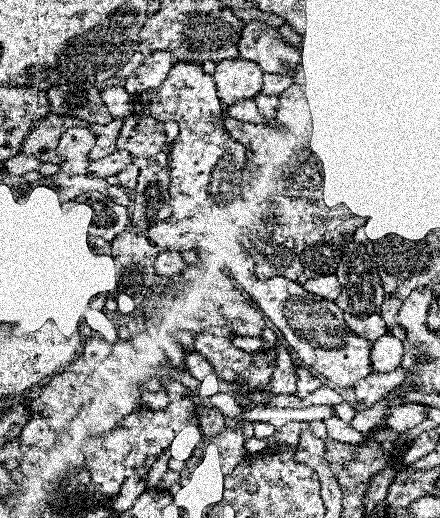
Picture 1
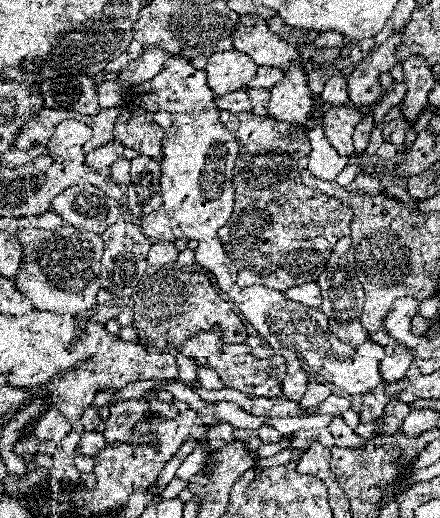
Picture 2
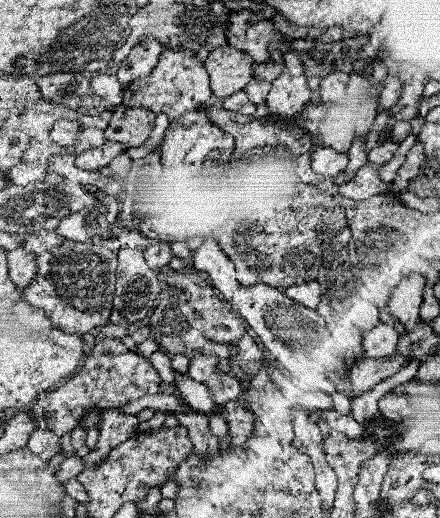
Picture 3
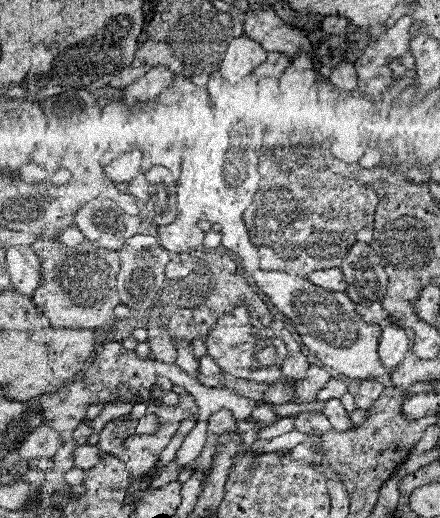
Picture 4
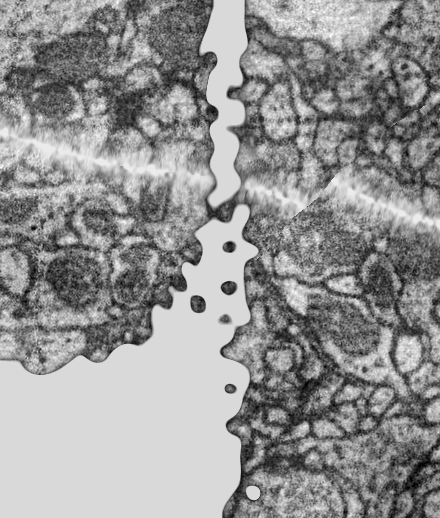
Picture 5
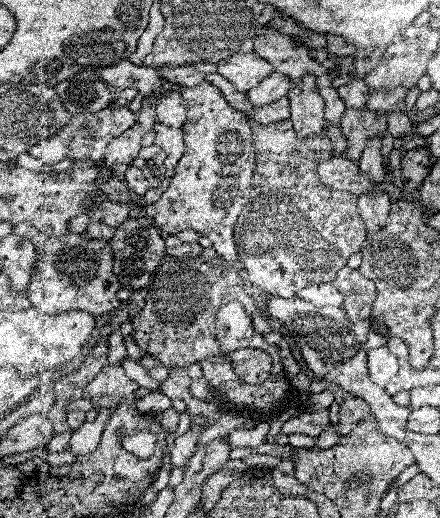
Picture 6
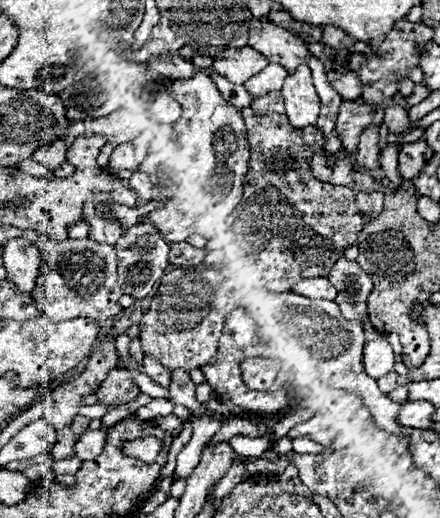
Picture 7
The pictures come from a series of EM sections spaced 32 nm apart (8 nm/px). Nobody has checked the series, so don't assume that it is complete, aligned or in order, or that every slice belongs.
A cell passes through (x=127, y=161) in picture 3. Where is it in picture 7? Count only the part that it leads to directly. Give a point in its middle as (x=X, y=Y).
(x=140, y=184)

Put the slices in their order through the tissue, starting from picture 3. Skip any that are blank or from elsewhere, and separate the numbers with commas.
3, 1, 2, 4, 5, 7, 6

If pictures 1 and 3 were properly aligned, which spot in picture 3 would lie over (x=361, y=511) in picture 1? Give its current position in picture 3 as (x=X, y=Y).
(x=356, y=500)

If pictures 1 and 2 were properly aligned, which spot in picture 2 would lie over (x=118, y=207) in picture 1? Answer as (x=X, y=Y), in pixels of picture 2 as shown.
(x=110, y=199)

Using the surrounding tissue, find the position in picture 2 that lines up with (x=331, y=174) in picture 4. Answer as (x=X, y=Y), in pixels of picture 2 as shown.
(x=307, y=190)

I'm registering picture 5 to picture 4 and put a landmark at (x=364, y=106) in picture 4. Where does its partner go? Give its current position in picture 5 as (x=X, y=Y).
(x=344, y=127)

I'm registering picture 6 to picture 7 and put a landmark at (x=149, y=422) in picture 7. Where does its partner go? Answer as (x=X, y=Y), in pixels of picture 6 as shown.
(x=145, y=416)

